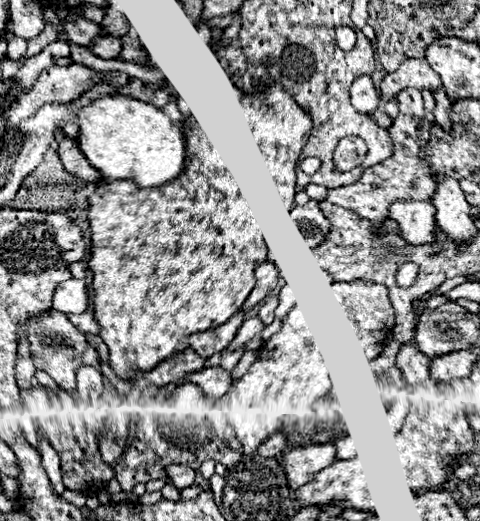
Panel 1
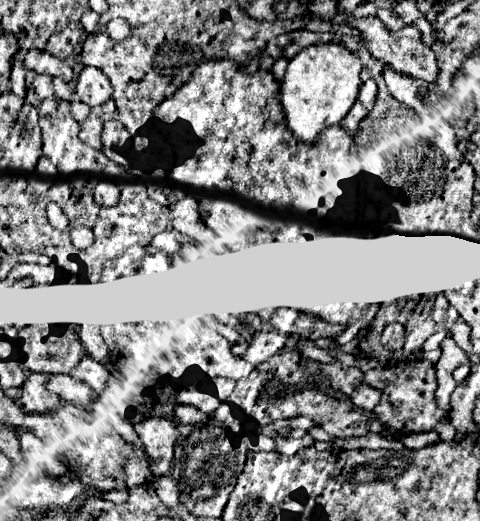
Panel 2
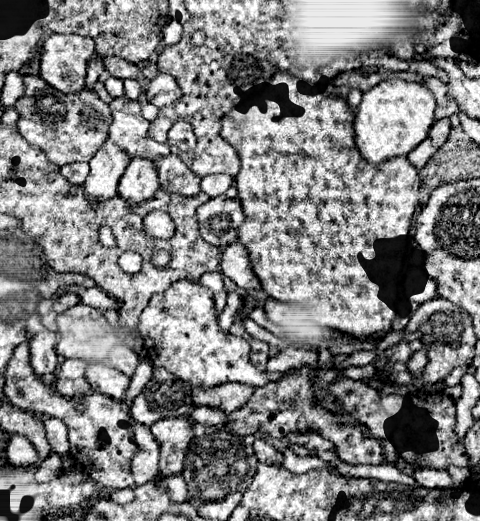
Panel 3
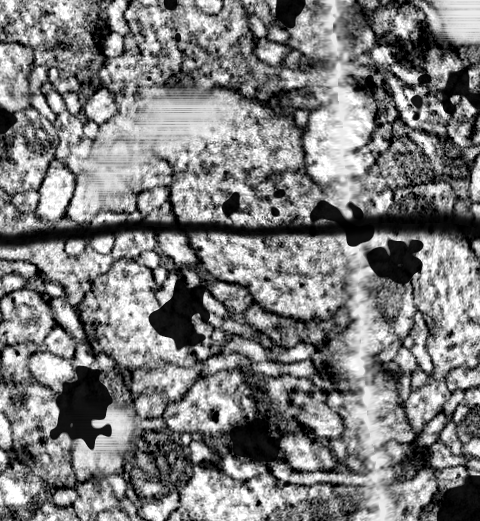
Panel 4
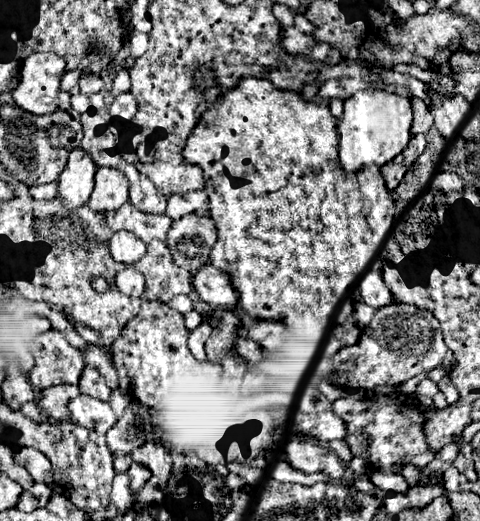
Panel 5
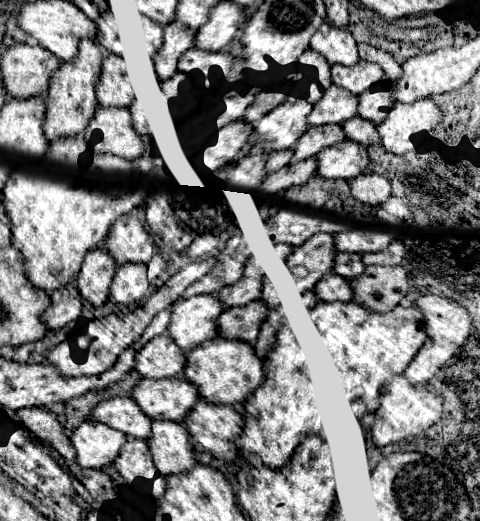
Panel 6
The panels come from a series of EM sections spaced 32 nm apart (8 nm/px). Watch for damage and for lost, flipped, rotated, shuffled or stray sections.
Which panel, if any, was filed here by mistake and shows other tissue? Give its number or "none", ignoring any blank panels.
6

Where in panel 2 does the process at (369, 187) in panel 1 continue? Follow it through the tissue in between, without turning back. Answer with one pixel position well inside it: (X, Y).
(60, 137)

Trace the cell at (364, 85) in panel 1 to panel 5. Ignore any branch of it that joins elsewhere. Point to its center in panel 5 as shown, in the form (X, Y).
(123, 107)

